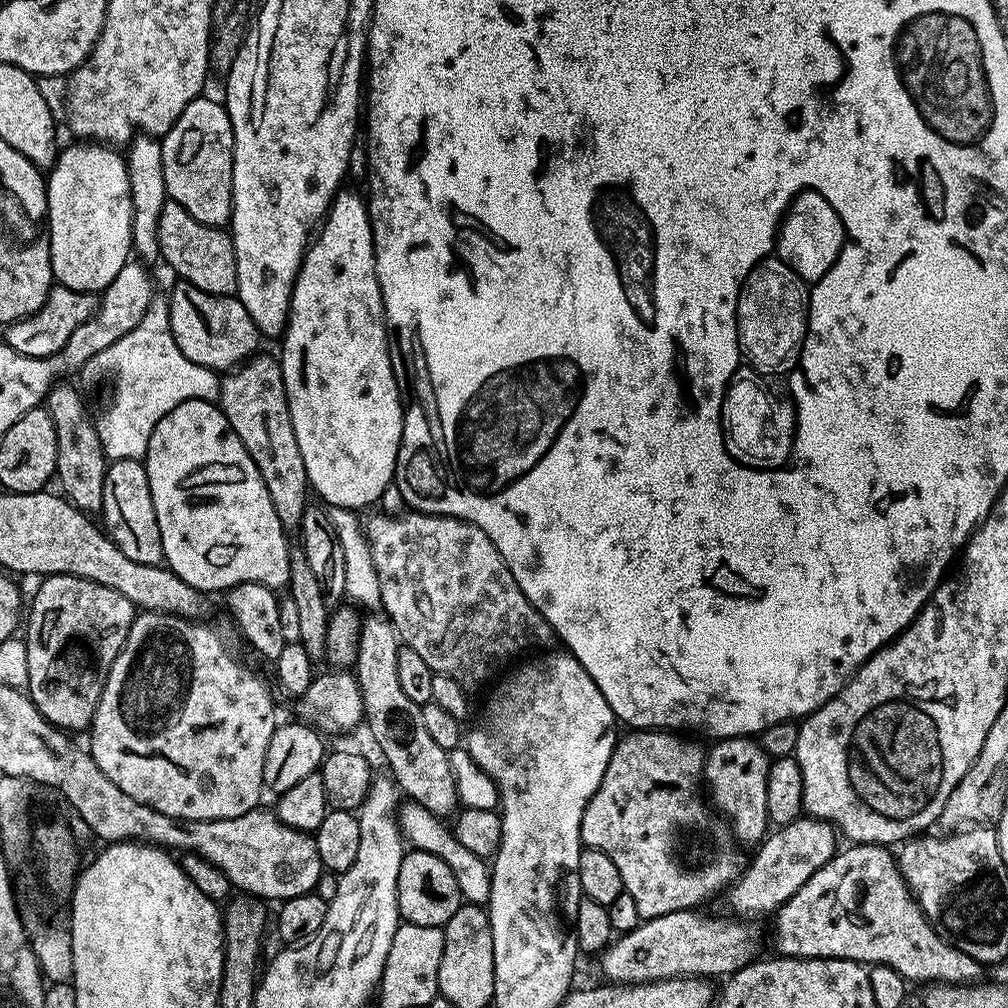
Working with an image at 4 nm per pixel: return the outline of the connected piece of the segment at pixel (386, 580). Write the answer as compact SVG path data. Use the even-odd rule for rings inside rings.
M415 510L405 511L405 516L372 516L363 525L365 536L368 537L370 546L370 558L374 558L374 570L378 570L378 586L380 587L380 603L383 615L387 616L396 628L396 635L407 647L413 648L418 655L424 659L426 666L437 676L449 676L458 683L471 686L480 684L488 676L492 664L499 660L508 660L515 652L520 652L523 648L544 648L548 650L553 647L554 633L552 627L542 618L542 614L522 594L514 574L506 566L502 554L490 542L490 538L478 526L467 524L464 520L455 520L453 516L431 516L429 512L417 512Z

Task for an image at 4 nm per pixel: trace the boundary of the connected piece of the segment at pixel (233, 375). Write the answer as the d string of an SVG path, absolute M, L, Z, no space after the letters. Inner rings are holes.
M257 354L229 371L220 382L218 407L242 446L246 446L250 458L254 458L254 466L258 466L266 490L270 490L270 502L274 502L282 526L285 530L299 529L304 509L310 504L310 485L302 450L298 450L298 438L294 438L279 359L275 355Z

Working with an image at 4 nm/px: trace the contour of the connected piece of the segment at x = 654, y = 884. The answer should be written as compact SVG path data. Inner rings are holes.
M632 730L627 733L629 736L621 735L616 741L616 746L613 748L612 753L610 754L610 762L606 766L606 774L602 774L602 782L598 786L598 790L594 794L594 798L590 798L590 802L586 806L586 810L582 814L582 826L580 827L580 842L584 848L597 848L602 850L606 854L610 854L610 858L614 858L614 866L618 866L618 874L622 874L622 882L624 883L624 891L630 894L630 898L634 898L634 902L638 906L638 914L640 915L641 921L650 920L658 918L659 915L670 914L672 911L686 911L688 909L695 909L698 904L702 903L703 900L712 900L720 891L723 893L725 889L729 887L739 877L742 871L742 864L739 864L736 861L736 848L738 849L737 841L732 835L731 827L709 805L706 803L704 805L704 800L700 797L700 788L702 789L702 777L704 774L704 758L706 755L705 749L702 747L699 748L692 740L683 740L683 735L677 734L672 730Z

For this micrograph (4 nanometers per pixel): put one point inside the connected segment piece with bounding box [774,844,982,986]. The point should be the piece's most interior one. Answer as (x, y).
(858, 907)

